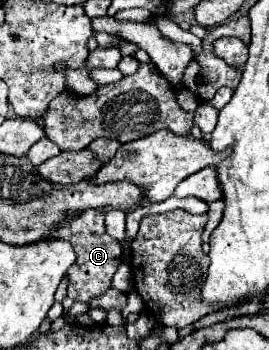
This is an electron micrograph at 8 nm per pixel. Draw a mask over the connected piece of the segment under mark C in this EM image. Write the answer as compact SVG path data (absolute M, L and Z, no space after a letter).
M88 209L82 215L78 215L76 219L72 219L70 223L66 221L64 225L60 225L56 231L52 231L48 235L48 239L62 239L62 241L70 241L76 253L76 263L68 269L68 297L72 297L74 301L82 301L88 303L88 299L96 299L96 295L102 295L112 281L112 275L118 271L120 263L122 263L122 245L118 239L112 239L106 229L104 229L104 211L96 211L96 209Z

